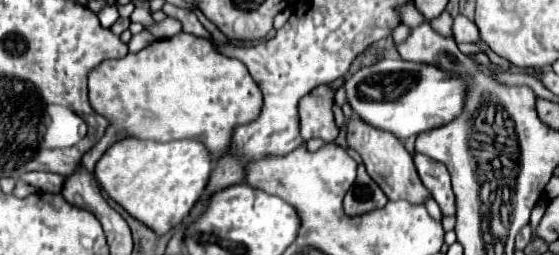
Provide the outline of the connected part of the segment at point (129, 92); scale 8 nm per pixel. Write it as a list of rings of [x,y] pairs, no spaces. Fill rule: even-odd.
[[[178,32],[172,38],[156,40],[144,50],[136,54],[128,54],[120,60],[108,60],[96,66],[92,74],[88,74],[88,96],[92,102],[92,108],[98,114],[104,114],[112,126],[104,132],[104,138],[96,142],[88,154],[84,154],[82,164],[88,172],[94,170],[94,164],[104,154],[106,146],[112,146],[118,140],[124,138],[138,138],[138,140],[156,140],[156,142],[172,142],[172,140],[198,140],[210,150],[210,158],[216,164],[220,160],[220,154],[224,154],[224,146],[228,146],[228,138],[232,136],[232,130],[236,124],[248,124],[252,118],[260,114],[260,88],[248,74],[248,68],[236,60],[220,54],[210,40],[198,38],[194,34]]]

